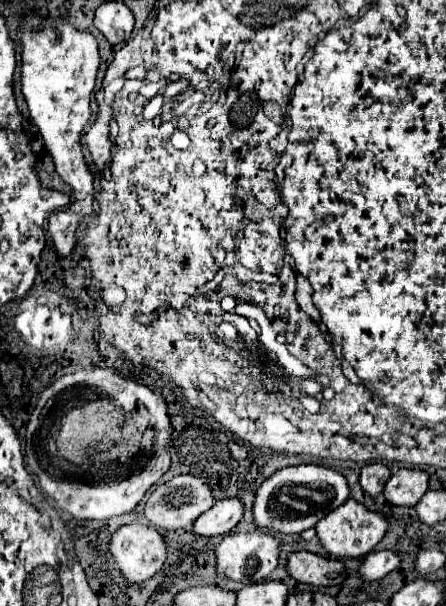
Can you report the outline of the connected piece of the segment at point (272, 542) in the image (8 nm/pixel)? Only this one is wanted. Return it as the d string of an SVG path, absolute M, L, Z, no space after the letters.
M258 530L248 532L248 534L230 532L224 536L220 546L216 548L218 572L236 582L248 582L248 584L260 582L260 580L268 578L268 574L278 566L280 546L282 546L282 540L278 540L276 536L266 534L266 532L258 532Z

